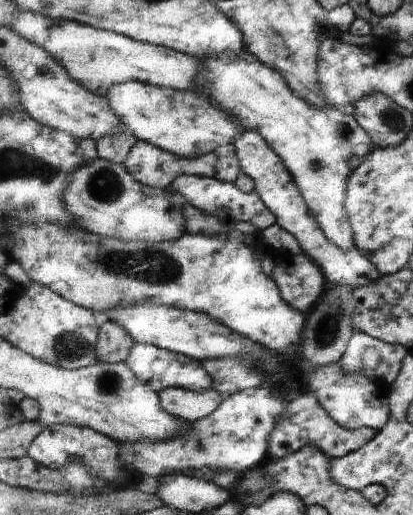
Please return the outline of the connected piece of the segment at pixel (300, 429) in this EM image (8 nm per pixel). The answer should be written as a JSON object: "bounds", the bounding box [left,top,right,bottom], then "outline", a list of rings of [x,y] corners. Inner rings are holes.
{"bounds":[270,391,379,459],"outline":[[[308,391],[291,401],[288,412],[273,432],[270,445],[271,459],[285,459],[306,445],[320,447],[332,458],[344,458],[371,443],[379,432],[373,428],[350,430],[348,427],[343,427],[331,417],[330,411],[323,407],[319,398],[313,392]]]}

